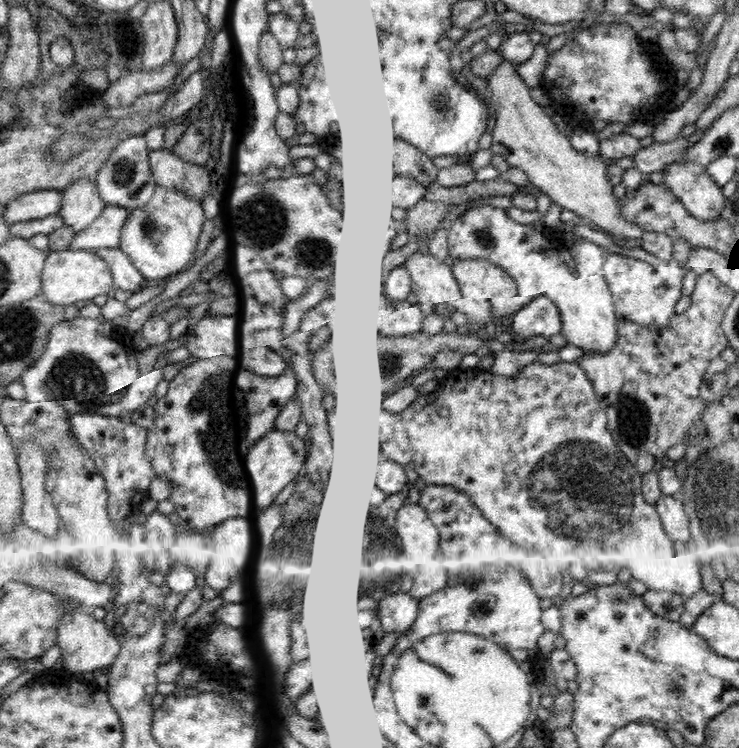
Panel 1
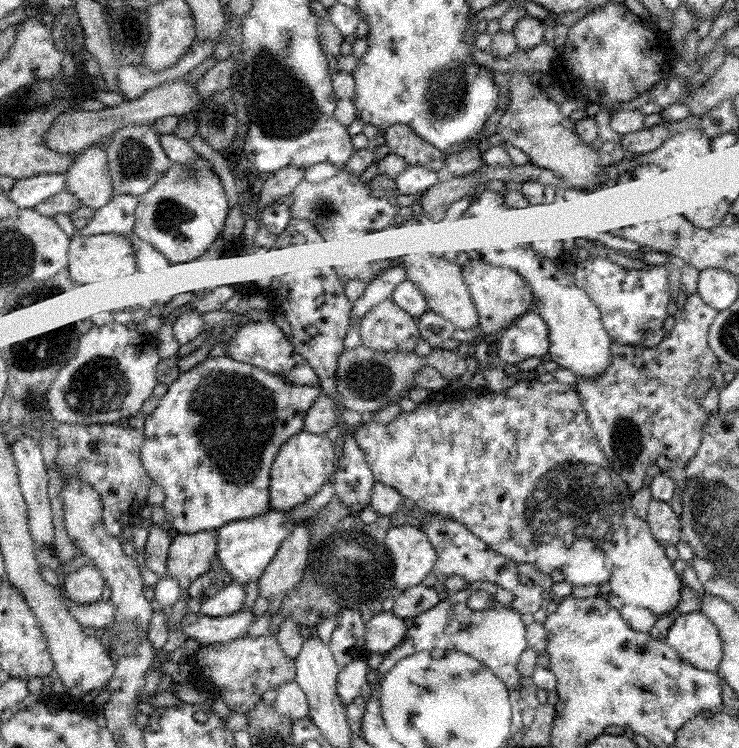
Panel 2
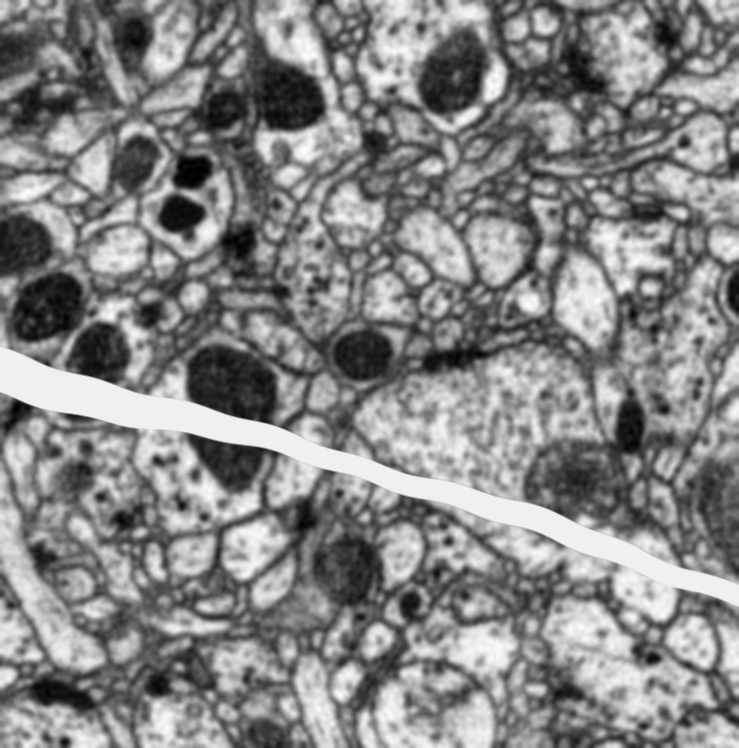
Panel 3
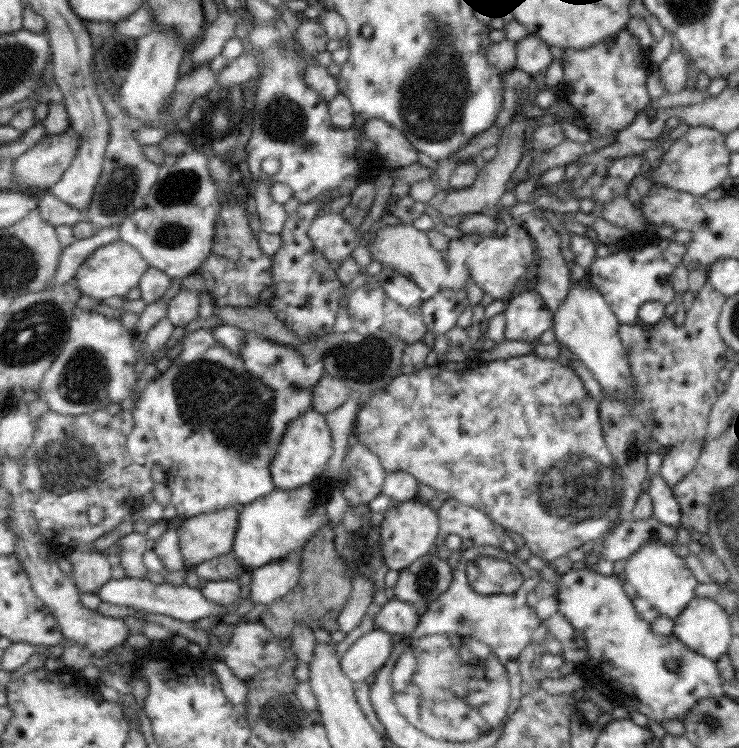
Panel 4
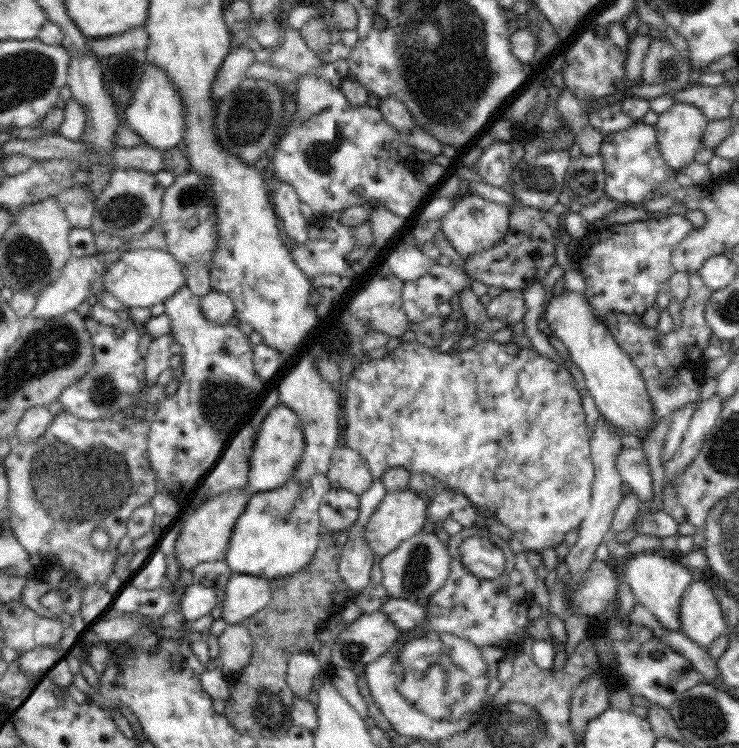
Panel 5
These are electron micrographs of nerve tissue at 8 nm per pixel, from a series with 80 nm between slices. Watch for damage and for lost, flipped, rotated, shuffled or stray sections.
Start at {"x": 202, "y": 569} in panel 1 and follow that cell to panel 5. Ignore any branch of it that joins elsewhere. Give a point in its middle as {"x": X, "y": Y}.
{"x": 205, "y": 538}

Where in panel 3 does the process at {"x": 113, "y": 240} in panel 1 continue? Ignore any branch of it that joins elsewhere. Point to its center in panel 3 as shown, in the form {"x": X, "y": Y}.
{"x": 124, "y": 212}

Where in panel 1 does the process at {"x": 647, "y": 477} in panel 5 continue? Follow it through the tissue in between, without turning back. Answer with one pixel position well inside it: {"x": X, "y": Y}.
{"x": 675, "y": 524}

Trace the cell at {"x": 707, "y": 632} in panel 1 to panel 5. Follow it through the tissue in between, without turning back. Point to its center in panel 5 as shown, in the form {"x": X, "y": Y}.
{"x": 701, "y": 618}

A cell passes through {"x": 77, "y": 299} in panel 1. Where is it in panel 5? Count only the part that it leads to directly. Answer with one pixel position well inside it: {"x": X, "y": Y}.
{"x": 145, "y": 278}

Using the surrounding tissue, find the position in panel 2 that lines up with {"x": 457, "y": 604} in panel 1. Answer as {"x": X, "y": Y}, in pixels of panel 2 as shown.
{"x": 441, "y": 623}

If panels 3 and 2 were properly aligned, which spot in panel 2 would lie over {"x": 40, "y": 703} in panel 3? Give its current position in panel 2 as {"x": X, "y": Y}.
{"x": 50, "y": 715}

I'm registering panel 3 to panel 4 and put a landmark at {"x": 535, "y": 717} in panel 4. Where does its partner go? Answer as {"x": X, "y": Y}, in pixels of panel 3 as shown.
{"x": 519, "y": 746}

